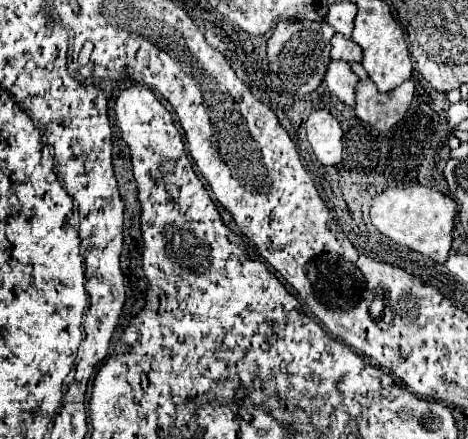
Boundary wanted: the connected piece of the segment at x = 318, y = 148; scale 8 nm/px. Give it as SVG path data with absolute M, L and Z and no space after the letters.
M314 111L306 121L306 133L322 165L336 165L342 159L342 129L330 111Z

